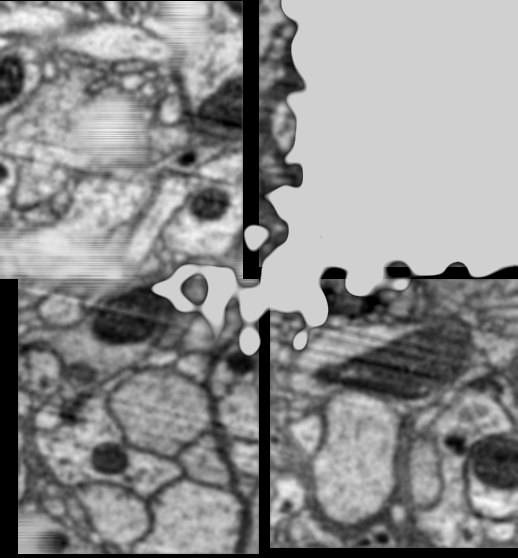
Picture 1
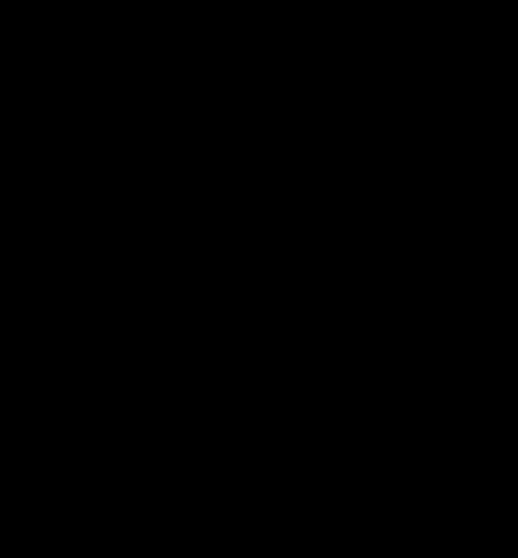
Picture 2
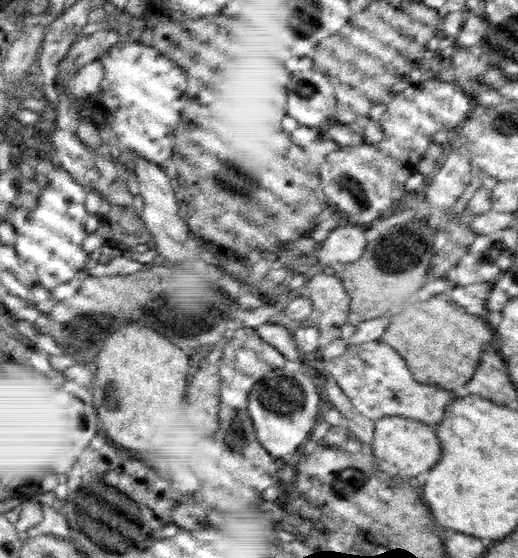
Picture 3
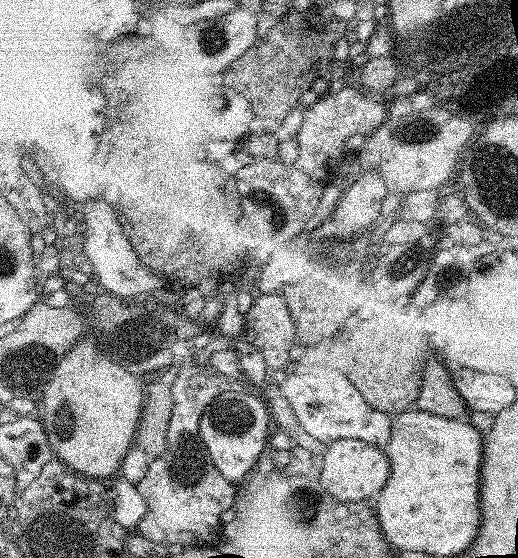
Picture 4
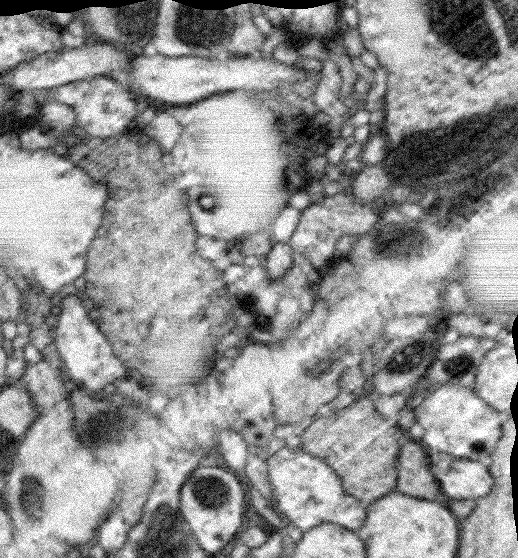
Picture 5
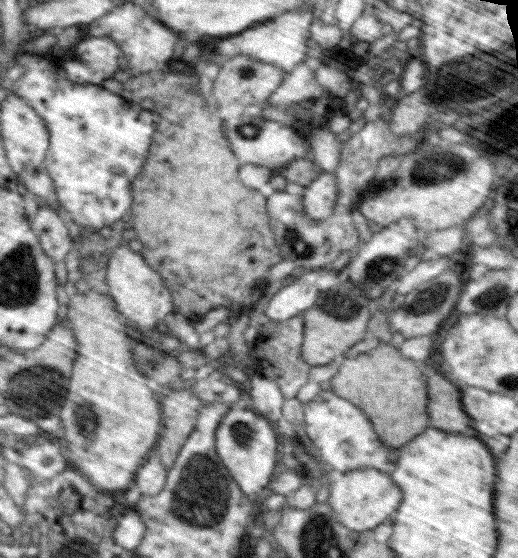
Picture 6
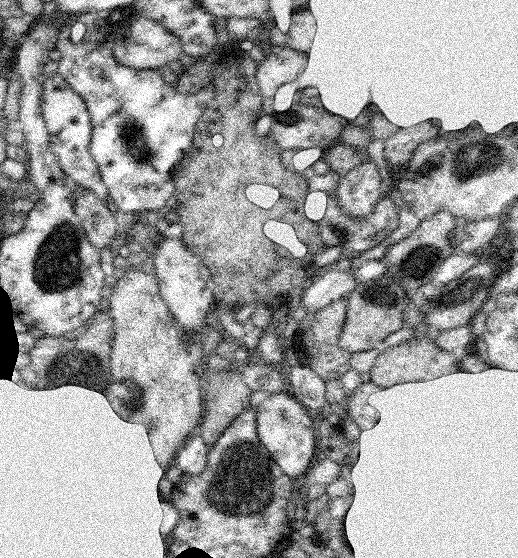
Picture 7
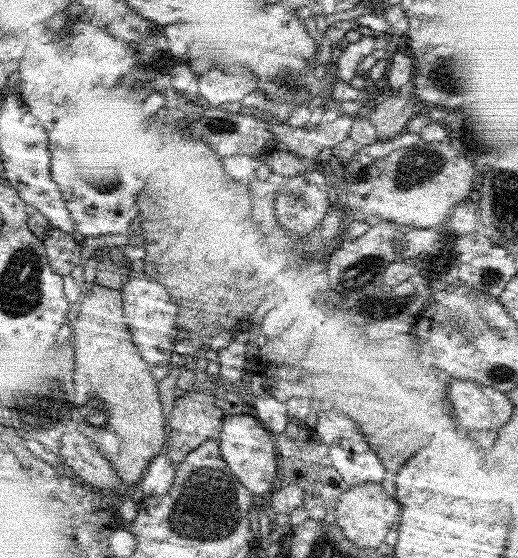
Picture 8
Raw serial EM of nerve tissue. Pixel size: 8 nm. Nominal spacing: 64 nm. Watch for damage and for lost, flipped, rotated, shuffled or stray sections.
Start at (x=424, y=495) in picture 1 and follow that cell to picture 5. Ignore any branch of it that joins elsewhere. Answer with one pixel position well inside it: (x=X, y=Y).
(x=141, y=476)

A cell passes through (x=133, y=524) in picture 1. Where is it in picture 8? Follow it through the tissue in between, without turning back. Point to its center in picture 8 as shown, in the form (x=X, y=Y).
(x=365, y=513)

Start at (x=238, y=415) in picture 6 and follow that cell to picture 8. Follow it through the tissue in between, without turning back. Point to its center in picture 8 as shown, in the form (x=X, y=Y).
(x=247, y=447)

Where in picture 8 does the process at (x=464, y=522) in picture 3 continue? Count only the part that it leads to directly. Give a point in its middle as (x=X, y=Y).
(x=453, y=493)

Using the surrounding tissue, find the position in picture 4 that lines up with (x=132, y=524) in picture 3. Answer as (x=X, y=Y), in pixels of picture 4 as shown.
(x=88, y=554)

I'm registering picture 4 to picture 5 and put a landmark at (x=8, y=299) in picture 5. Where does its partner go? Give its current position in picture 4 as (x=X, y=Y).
(x=38, y=215)

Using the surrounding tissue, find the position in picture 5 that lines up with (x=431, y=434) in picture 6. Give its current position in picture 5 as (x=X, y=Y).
(x=395, y=496)

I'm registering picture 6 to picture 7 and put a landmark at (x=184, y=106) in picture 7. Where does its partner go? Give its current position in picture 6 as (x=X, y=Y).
(x=138, y=122)

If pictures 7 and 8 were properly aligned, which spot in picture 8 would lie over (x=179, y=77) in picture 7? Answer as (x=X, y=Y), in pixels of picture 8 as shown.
(x=124, y=87)

